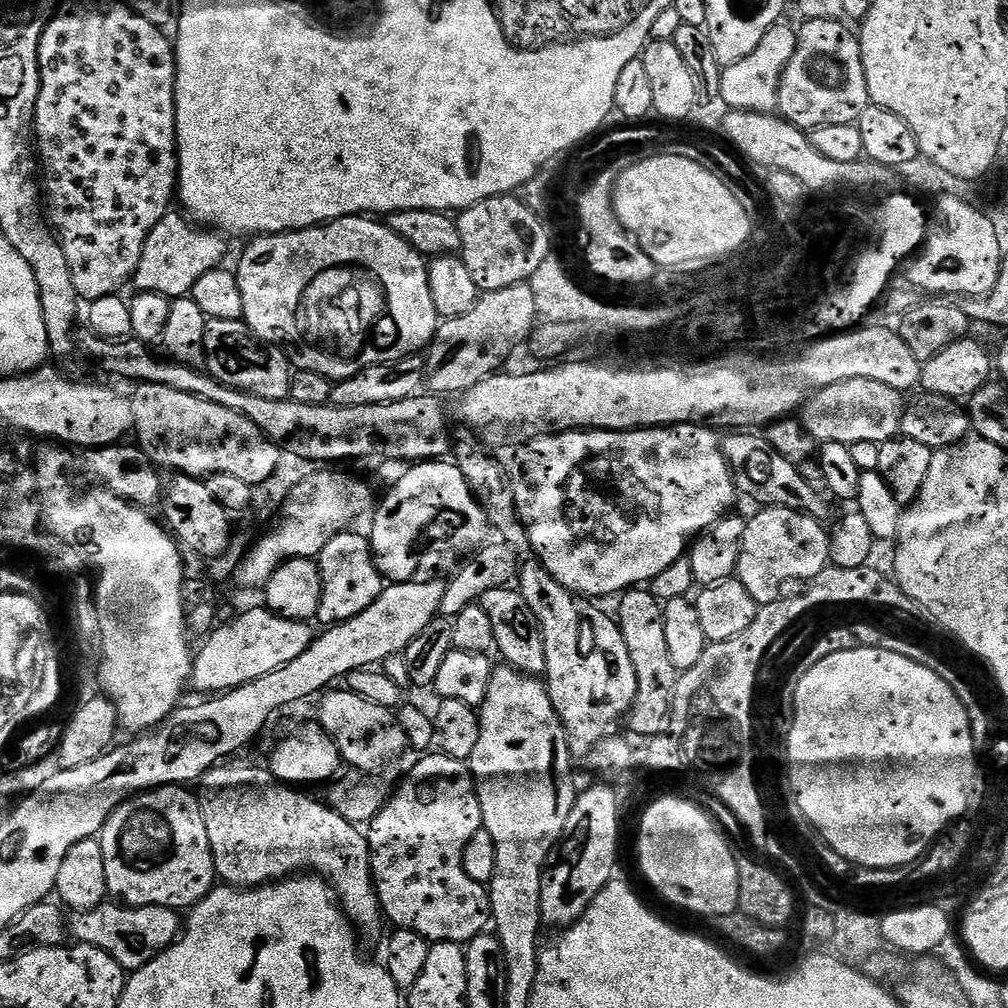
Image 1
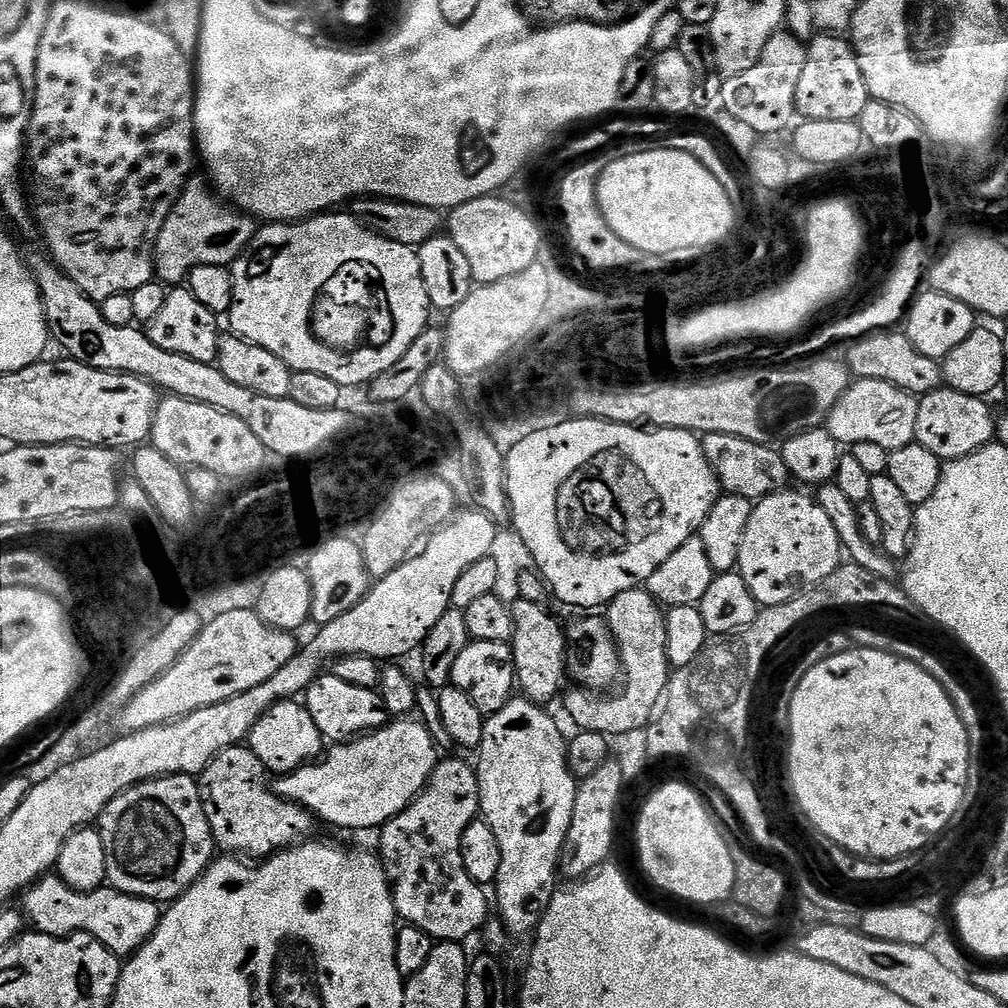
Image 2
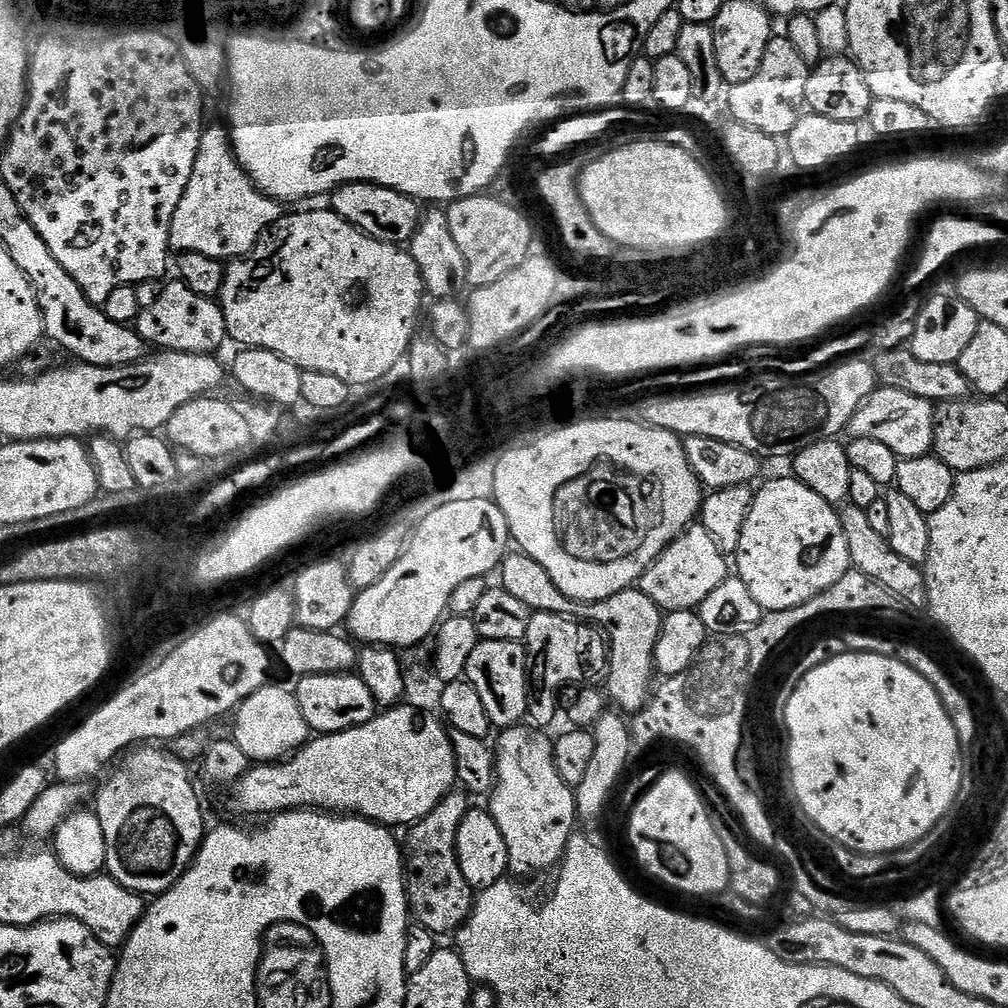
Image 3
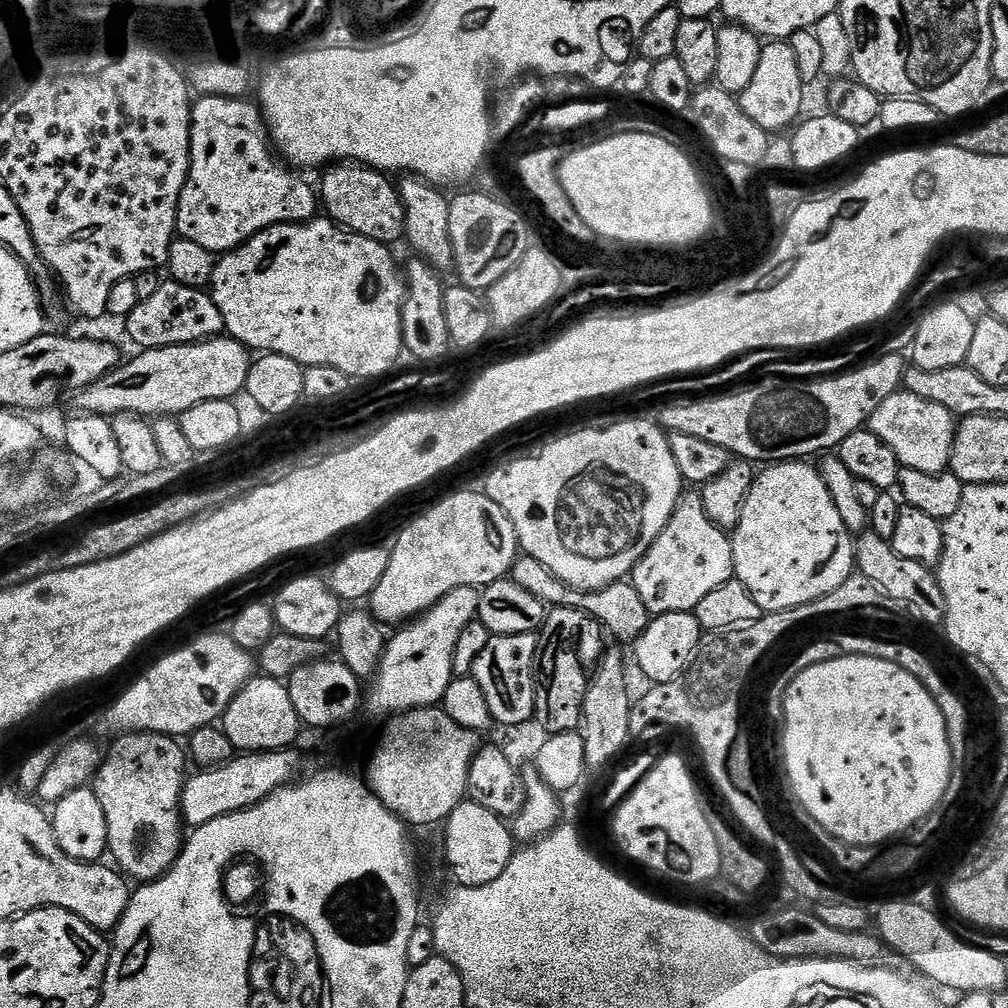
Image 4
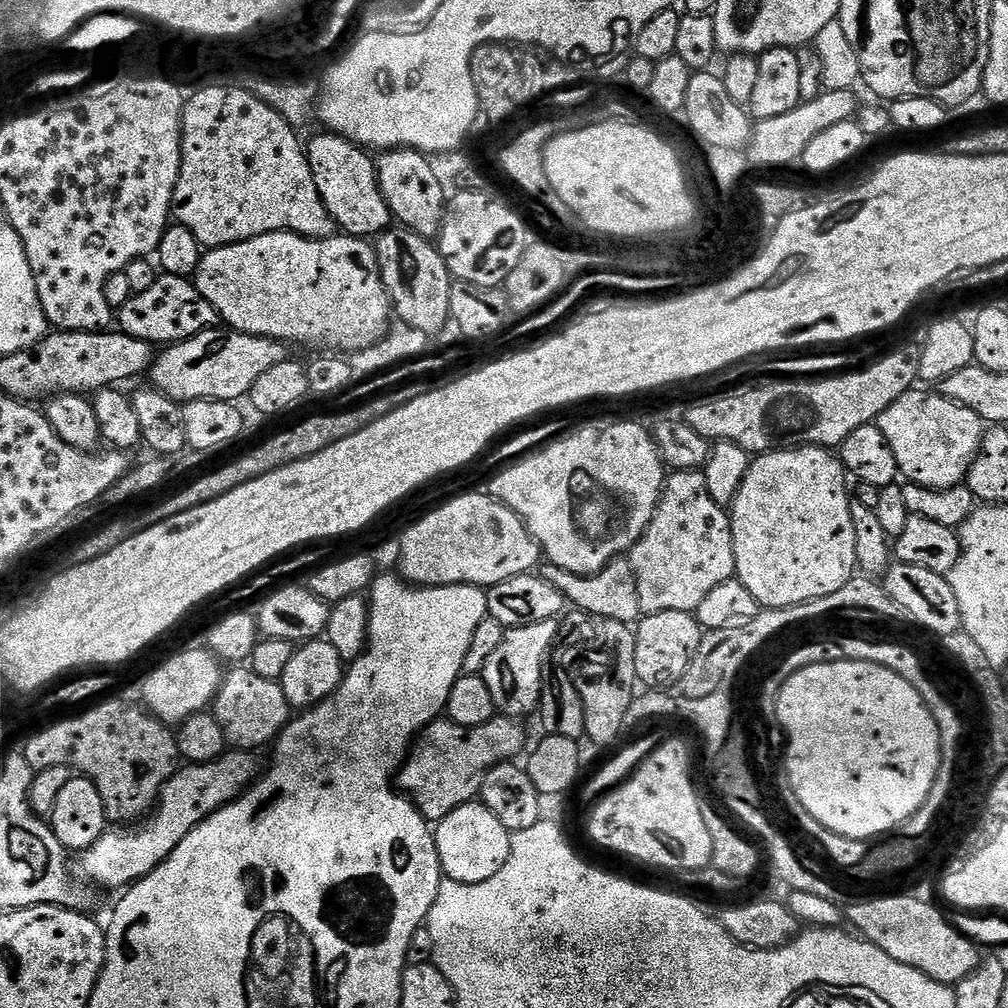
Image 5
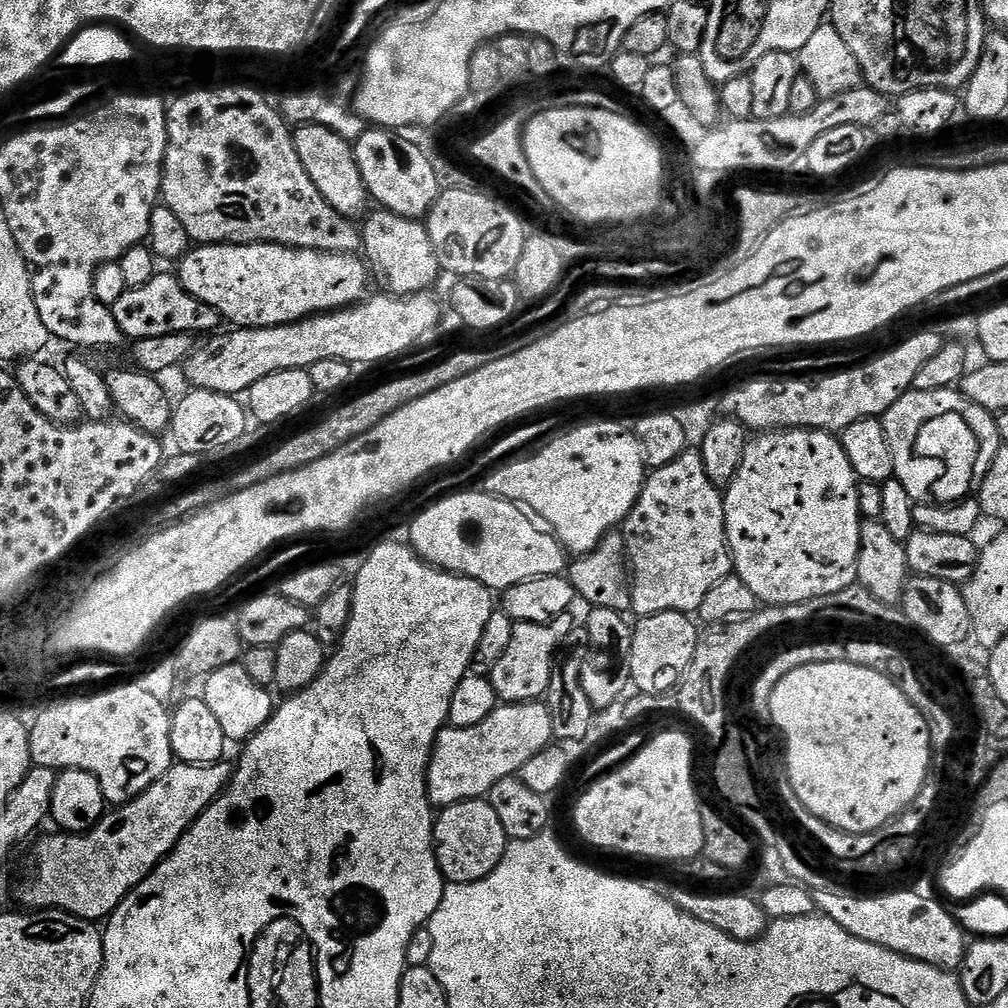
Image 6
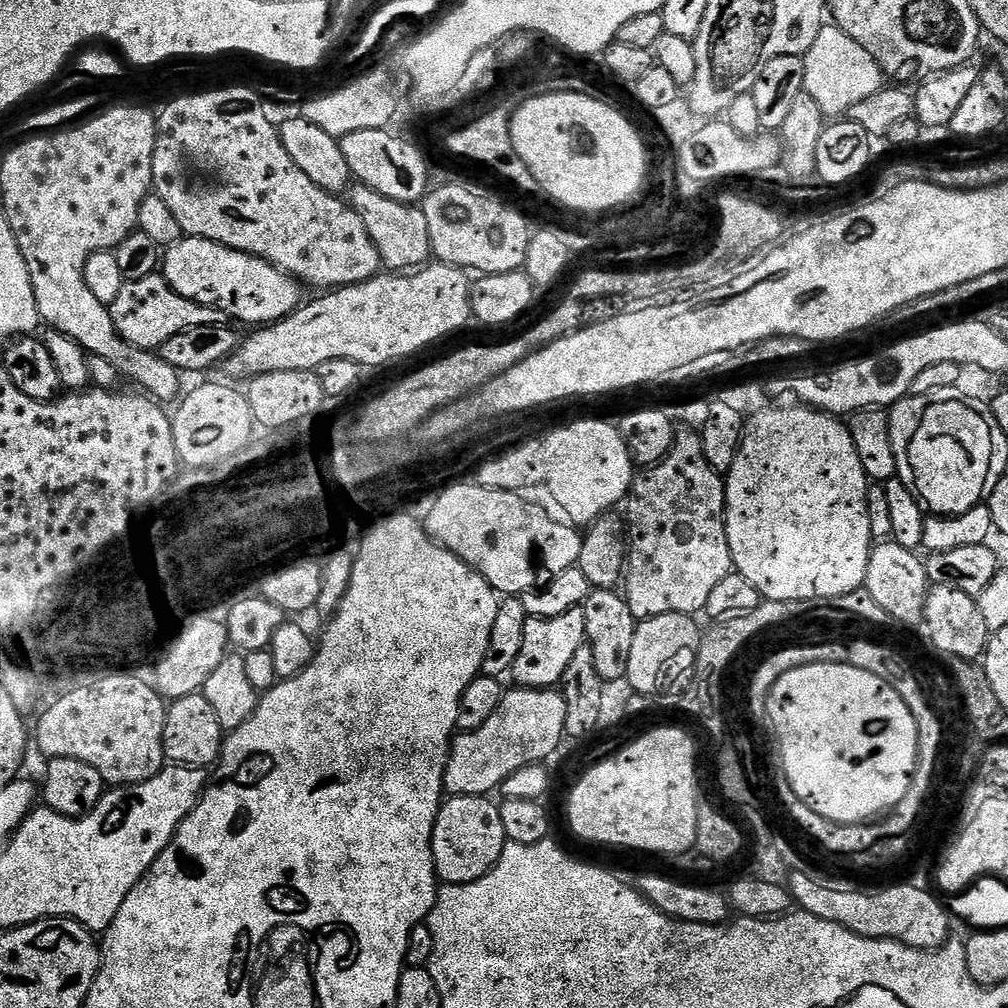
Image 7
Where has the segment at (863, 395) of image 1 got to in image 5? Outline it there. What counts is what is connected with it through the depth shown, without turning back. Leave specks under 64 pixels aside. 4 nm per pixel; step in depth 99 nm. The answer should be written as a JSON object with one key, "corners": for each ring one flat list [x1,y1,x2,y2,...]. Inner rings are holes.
{"corners":[[913,390,902,394,898,402,881,414,878,423,882,434,886,434,886,442,890,442,890,450,894,450,894,458,898,458,900,476,905,481,921,484,924,488,953,488,955,484,965,483,968,466,984,441,986,425,978,414,974,414,974,410,932,392]]}

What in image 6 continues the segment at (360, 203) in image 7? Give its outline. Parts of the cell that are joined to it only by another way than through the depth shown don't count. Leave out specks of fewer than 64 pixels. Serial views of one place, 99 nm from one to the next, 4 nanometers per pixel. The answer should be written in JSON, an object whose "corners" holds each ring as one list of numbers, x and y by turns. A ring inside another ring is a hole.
{"corners":[[378,208,371,211,364,222,360,228,362,250,373,277,378,278,385,293,407,298,432,289,442,276,442,269,428,229,421,221]]}

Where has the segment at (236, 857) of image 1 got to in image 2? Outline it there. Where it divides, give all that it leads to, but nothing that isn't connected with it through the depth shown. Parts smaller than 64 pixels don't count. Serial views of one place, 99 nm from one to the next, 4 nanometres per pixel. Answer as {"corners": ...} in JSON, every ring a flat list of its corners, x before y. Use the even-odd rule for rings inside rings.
{"corners":[[247,746,222,750,222,754,218,754,218,758,200,773,200,801,204,804,212,836,221,853,235,854,240,858,267,858,313,835,312,813,277,796,269,781,267,784,264,779,266,773,262,762,258,762]]}

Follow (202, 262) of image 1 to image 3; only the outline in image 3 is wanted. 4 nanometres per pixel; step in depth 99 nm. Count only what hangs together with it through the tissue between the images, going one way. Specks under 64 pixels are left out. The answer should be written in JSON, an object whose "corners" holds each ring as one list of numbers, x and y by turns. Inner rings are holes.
{"corners":[[205,127,194,158,194,174,190,174,186,194,182,194,182,202,178,202,178,210,174,210,174,222,170,222,168,247,176,254,193,252,231,262,248,255,260,241,260,235,280,221,280,208,281,201,271,200,260,191,236,161,227,127]]}

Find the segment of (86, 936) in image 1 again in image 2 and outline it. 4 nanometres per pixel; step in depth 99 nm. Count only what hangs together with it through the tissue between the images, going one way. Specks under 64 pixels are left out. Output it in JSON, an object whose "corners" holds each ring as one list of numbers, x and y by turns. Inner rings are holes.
{"corners":[[56,874,37,880,23,893,22,899,23,915,35,931,48,936,73,936,76,932,84,932,121,958,133,956,151,938,162,915,161,905,155,900,131,896,111,886,79,892]]}

